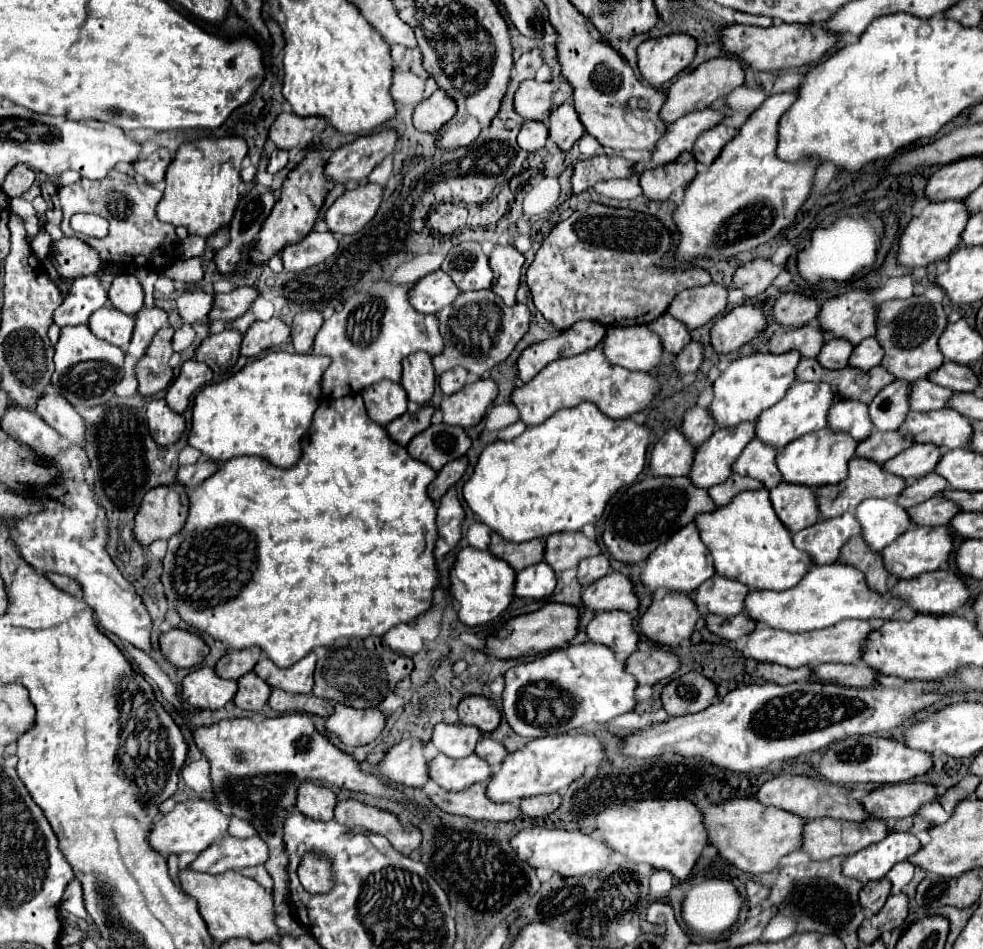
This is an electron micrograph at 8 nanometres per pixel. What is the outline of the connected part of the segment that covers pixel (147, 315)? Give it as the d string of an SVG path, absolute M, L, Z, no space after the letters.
M151 308L151 310L141 310L135 316L135 320L137 320L137 324L135 324L133 340L129 344L129 356L133 358L133 362L143 358L155 332L167 324L167 314L161 308Z

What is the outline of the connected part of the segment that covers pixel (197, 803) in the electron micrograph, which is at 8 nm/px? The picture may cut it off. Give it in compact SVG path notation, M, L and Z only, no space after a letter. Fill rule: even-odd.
M191 798L187 802L181 802L175 806L173 812L161 816L151 830L149 842L151 846L161 852L166 859L171 854L183 854L183 852L203 852L207 846L211 846L215 840L223 838L229 828L229 816L219 812L209 800L197 800Z

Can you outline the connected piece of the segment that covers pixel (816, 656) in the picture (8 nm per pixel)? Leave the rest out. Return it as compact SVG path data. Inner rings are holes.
M847 620L847 622L839 622L839 624L823 628L823 630L811 630L811 632L803 632L803 634L787 634L785 630L775 630L775 628L759 624L749 634L743 654L757 662L777 662L777 664L783 664L789 668L799 668L805 664L817 666L823 662L855 664L861 660L863 646L865 646L871 630L873 630L871 624L865 620Z

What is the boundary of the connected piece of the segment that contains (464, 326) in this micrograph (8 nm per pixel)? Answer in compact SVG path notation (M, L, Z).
M491 290L463 292L451 306L437 314L441 334L445 338L445 352L433 358L435 374L443 374L455 366L463 366L475 376L483 376L493 366L501 364L529 330L529 310L525 304L505 306Z

